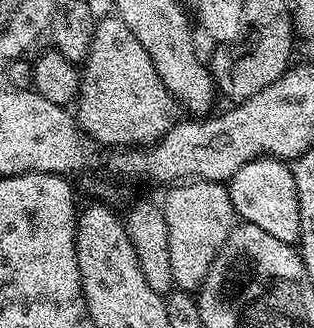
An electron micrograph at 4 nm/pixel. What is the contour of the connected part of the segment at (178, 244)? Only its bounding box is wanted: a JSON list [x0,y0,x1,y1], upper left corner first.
[163,180,235,292]

